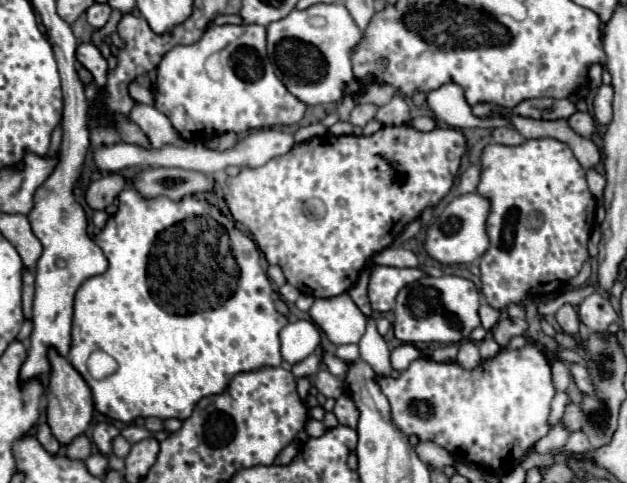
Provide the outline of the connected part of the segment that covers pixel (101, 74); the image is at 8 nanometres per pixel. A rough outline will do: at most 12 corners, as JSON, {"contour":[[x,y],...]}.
{"contour":[[80,43],[76,59],[94,75],[106,83],[106,59],[92,43]]}

